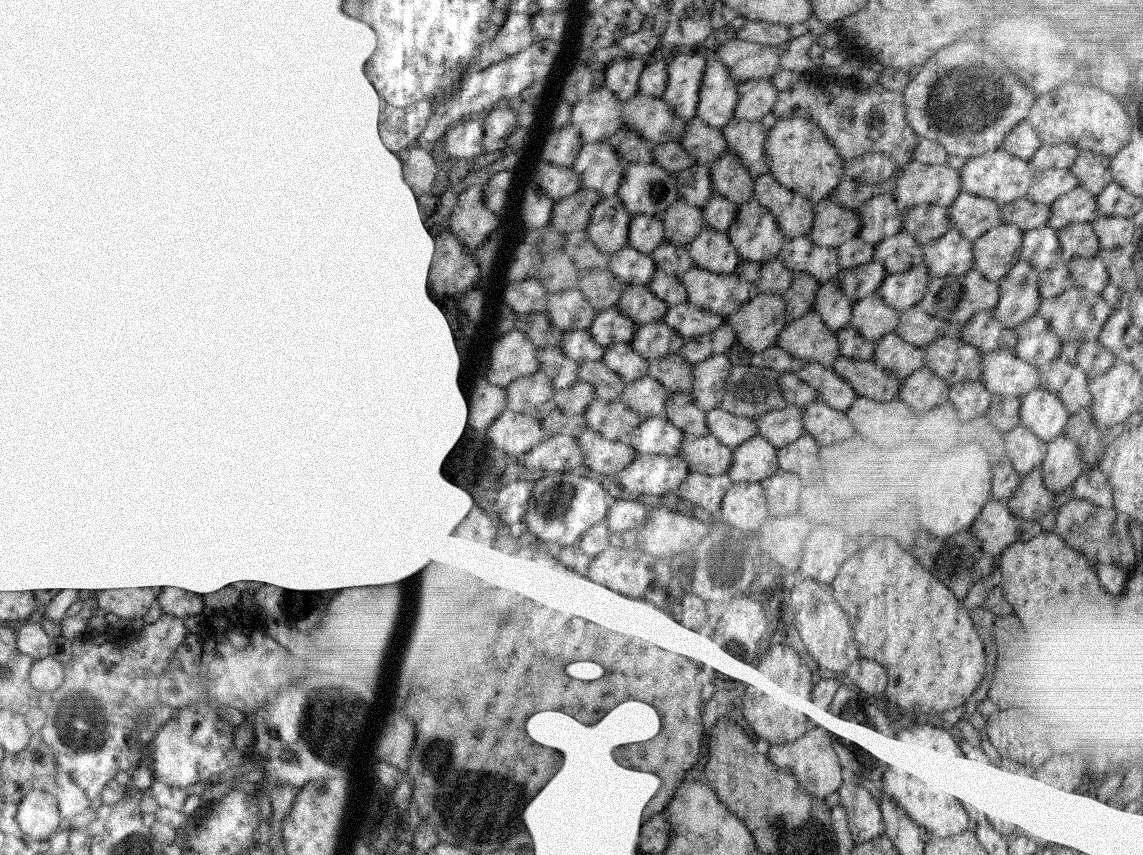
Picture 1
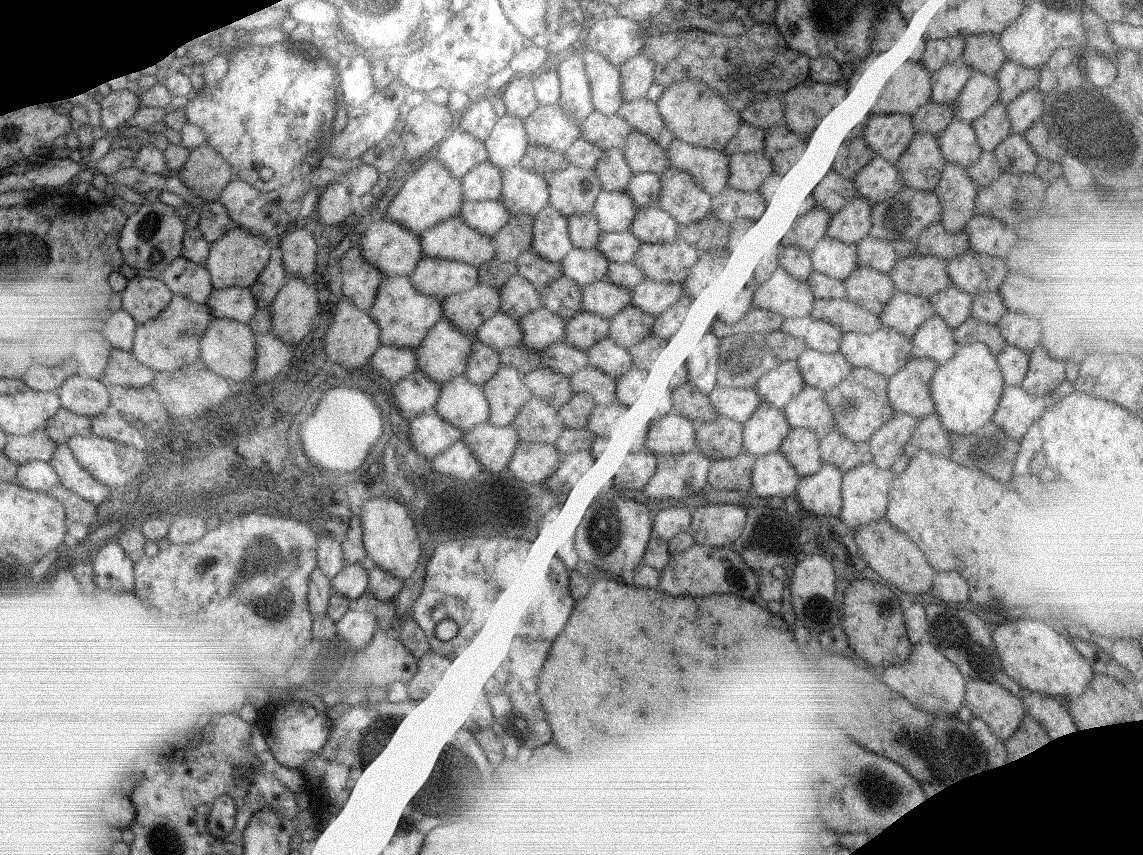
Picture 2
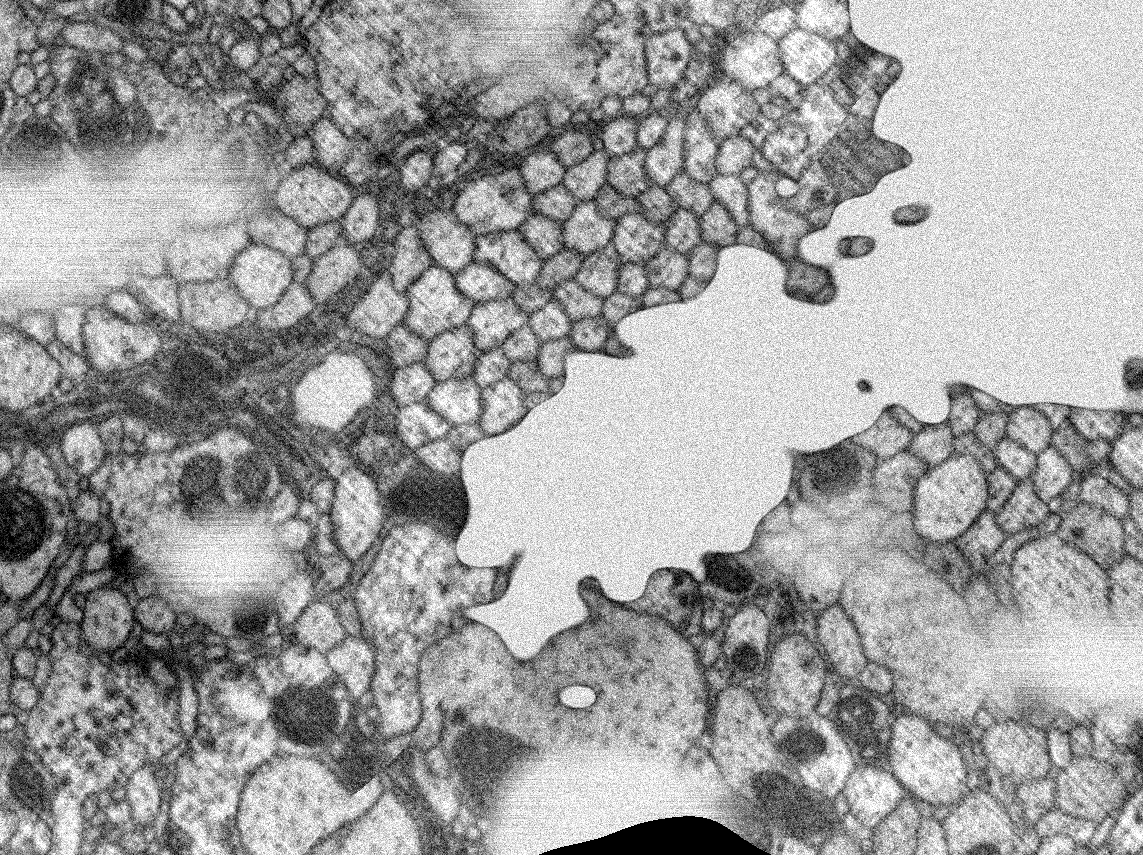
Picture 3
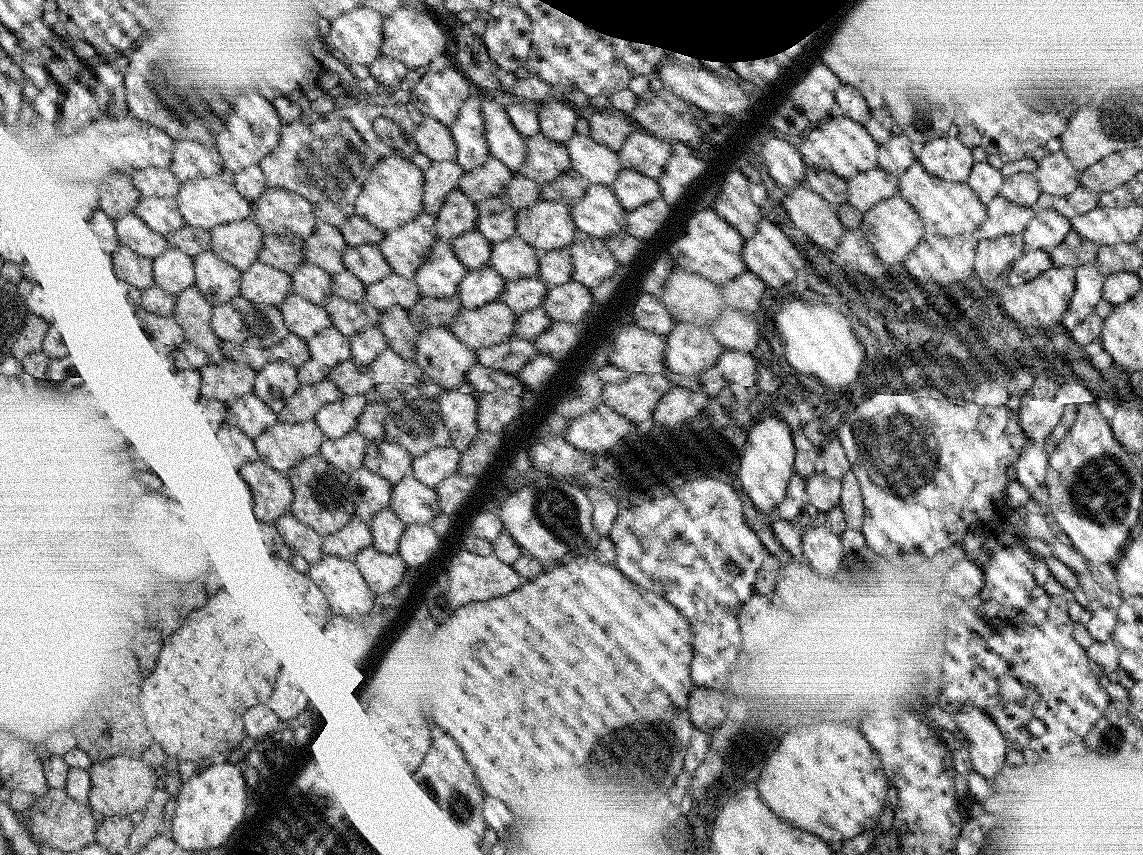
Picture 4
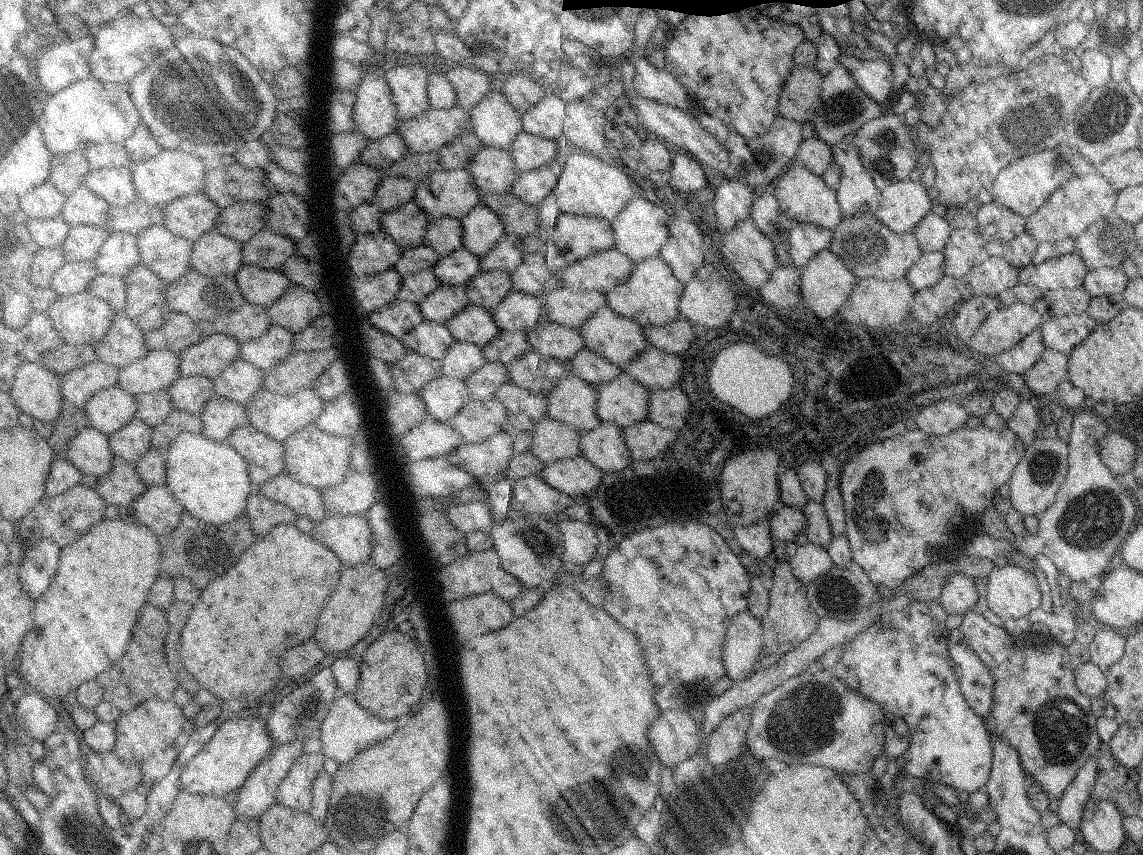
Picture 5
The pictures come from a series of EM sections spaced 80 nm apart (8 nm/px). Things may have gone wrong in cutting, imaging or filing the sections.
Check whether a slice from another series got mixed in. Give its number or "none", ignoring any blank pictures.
none

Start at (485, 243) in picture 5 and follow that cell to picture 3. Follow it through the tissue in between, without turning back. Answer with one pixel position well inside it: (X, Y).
(599, 272)

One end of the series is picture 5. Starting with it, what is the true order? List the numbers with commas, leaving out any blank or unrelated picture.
5, 1, 2, 4, 3

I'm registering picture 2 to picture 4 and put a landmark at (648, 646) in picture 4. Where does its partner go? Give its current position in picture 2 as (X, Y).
(576, 696)

